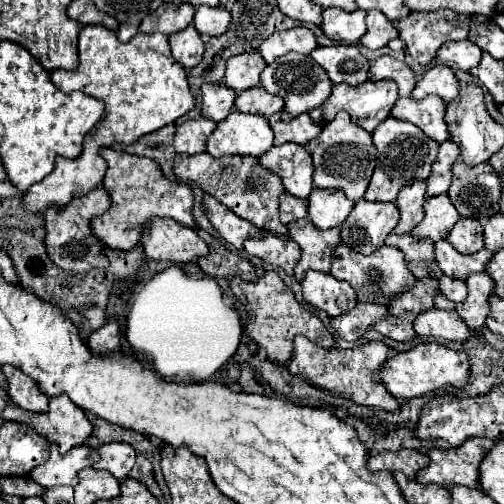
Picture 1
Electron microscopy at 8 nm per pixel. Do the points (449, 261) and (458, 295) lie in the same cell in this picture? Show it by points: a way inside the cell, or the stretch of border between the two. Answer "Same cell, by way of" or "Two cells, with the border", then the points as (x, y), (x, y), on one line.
Two cells, with the border (443, 274), (446, 274), (448, 277), (453, 277), (454, 279), (461, 279), (462, 281), (466, 282)

